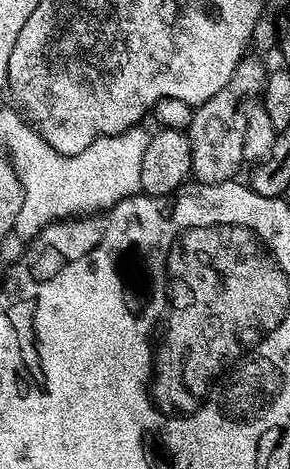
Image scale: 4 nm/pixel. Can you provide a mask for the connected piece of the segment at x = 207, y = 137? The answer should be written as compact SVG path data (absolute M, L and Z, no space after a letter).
M254 54L243 57L233 70L229 82L209 98L209 102L198 105L191 116L191 125L185 128L191 147L191 176L200 184L220 184L238 177L239 167L244 167L245 122L247 109L260 99L267 81L268 65L265 66Z

